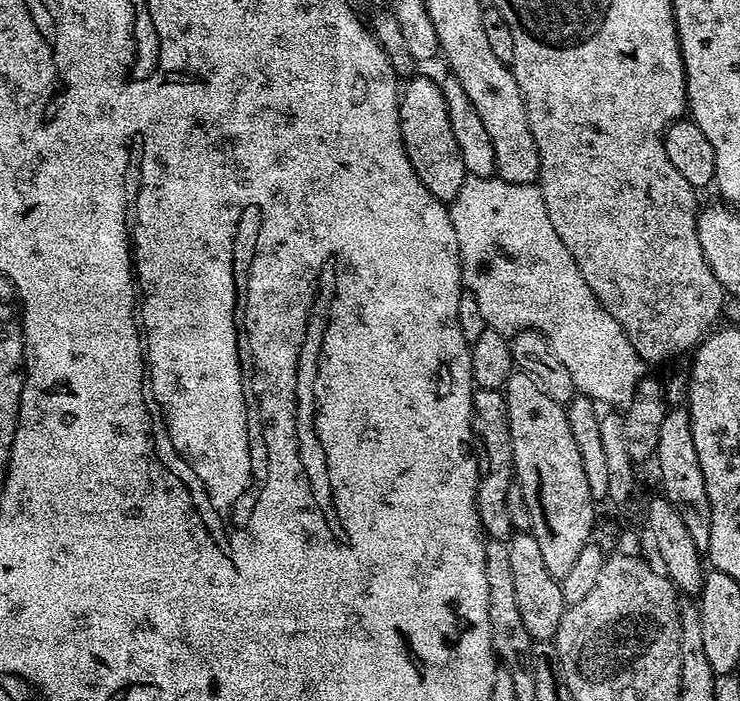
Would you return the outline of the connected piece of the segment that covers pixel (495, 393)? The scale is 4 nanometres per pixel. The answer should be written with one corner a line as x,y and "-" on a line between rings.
477,387
472,393
472,434
478,449
478,475
476,478
476,513
488,540
510,541
514,529
510,522
510,509
506,507
506,494
514,486
512,466
512,439
508,403
501,389

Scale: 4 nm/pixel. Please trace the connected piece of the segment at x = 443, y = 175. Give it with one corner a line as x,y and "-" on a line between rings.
423,74
411,77
405,84
408,85
405,88
403,85
400,92
400,129
410,166
414,166
414,174
418,174
422,186
426,186
426,190
430,190
434,198
451,202
458,190
462,190
466,173
458,142
454,142
454,130
450,130
446,98
440,84
427,80

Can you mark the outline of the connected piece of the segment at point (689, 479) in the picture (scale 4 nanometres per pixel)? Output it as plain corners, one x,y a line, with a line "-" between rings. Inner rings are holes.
669,407
662,418
655,462
660,467
663,496
676,505
678,514
682,514
682,522
686,522
686,530
690,530
690,538
694,538
694,546
698,546
701,554
707,553
710,546
710,502
706,498
706,478
702,478
702,466
698,466
698,450
694,450
692,419
688,417
687,407

